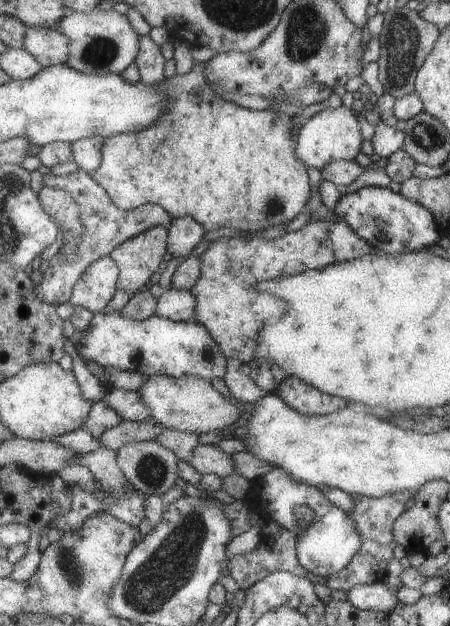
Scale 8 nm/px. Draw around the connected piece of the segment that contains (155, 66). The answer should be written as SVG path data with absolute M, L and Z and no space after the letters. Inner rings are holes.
M143 36L139 43L139 55L136 65L140 72L141 81L152 85L165 79L165 58L161 46L155 44L150 36Z

